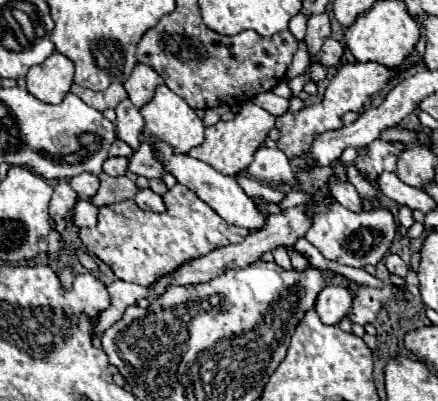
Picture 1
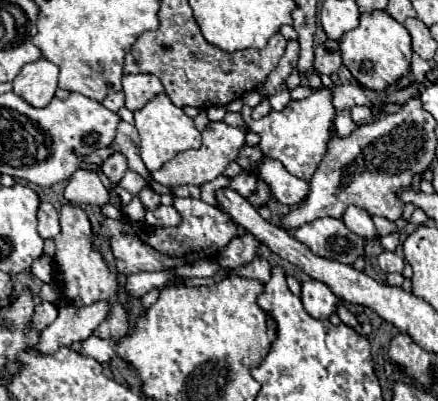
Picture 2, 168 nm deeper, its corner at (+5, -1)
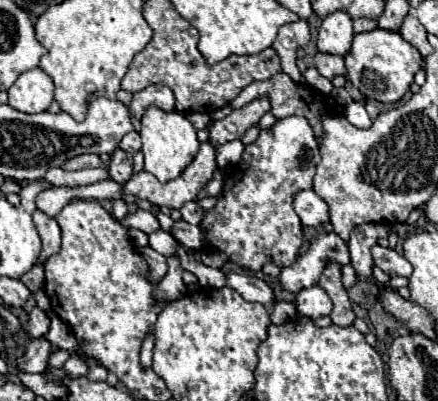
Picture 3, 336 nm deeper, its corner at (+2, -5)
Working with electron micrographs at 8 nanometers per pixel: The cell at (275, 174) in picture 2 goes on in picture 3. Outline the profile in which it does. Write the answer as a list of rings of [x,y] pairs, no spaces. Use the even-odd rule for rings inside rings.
[[[302,190],[294,198],[294,210],[304,226],[324,226],[330,220],[326,202],[314,190]]]

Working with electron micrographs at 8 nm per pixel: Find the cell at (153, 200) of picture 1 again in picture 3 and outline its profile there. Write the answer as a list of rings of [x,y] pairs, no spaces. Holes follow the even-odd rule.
[[[184,220],[176,222],[174,224],[174,230],[172,230],[172,236],[184,244],[186,248],[192,248],[192,250],[200,250],[204,246],[204,238],[202,238],[202,232],[198,226],[192,226]]]

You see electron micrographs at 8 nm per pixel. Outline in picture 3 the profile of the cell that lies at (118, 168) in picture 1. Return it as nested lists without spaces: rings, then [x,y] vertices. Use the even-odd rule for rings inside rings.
[[[116,148],[112,154],[112,162],[108,166],[108,174],[114,182],[124,184],[132,174],[132,154],[126,154],[124,150]]]

